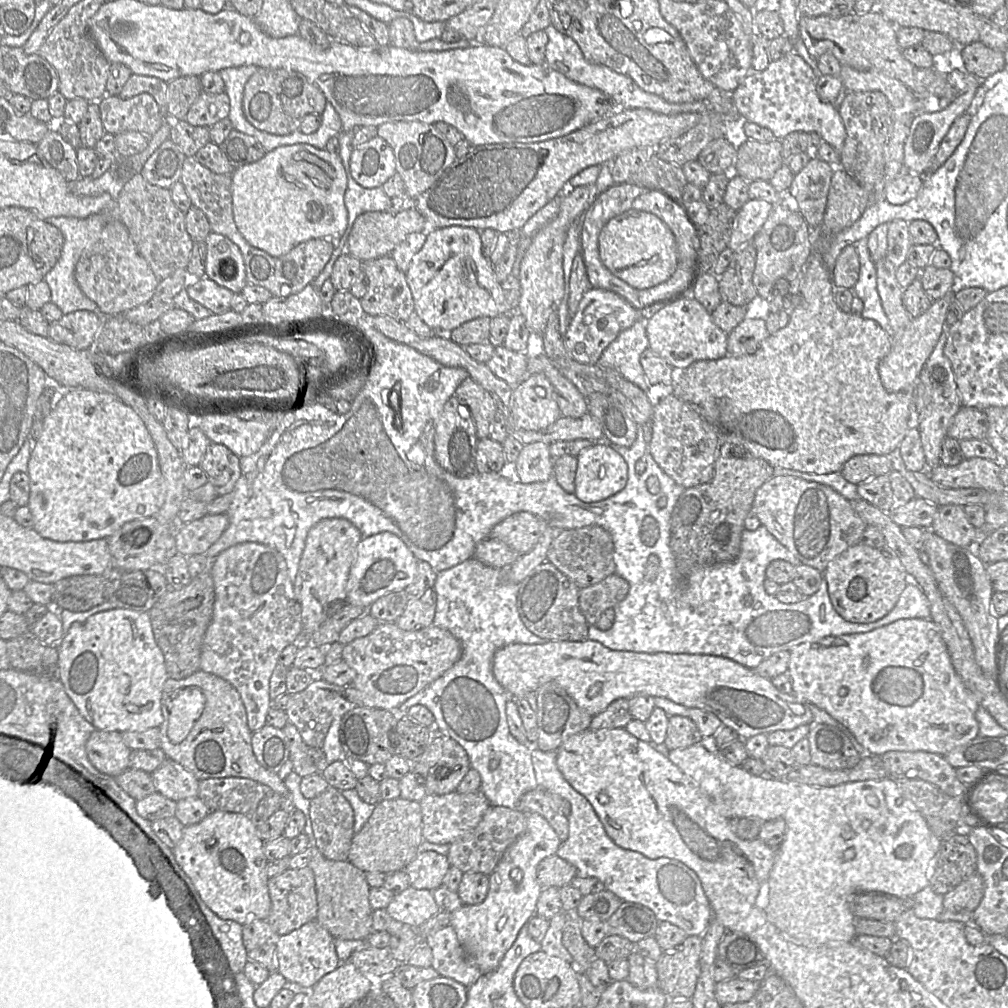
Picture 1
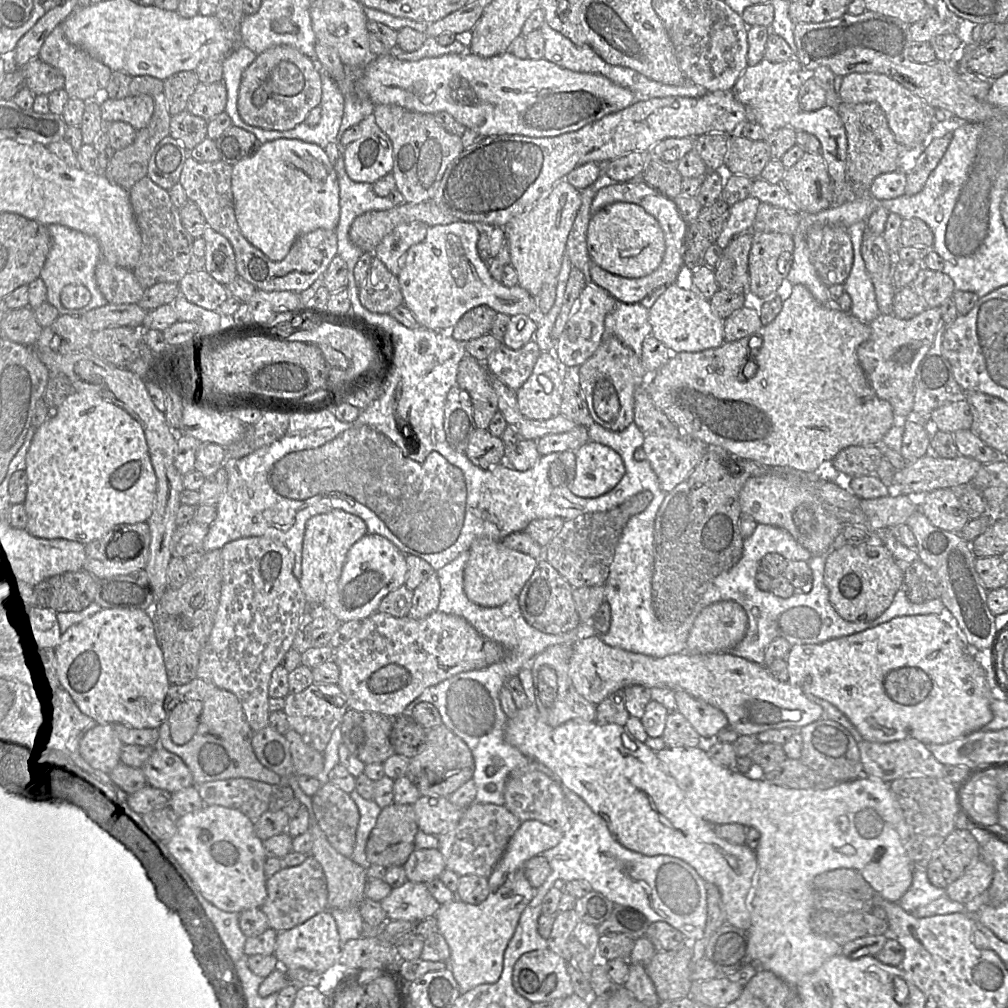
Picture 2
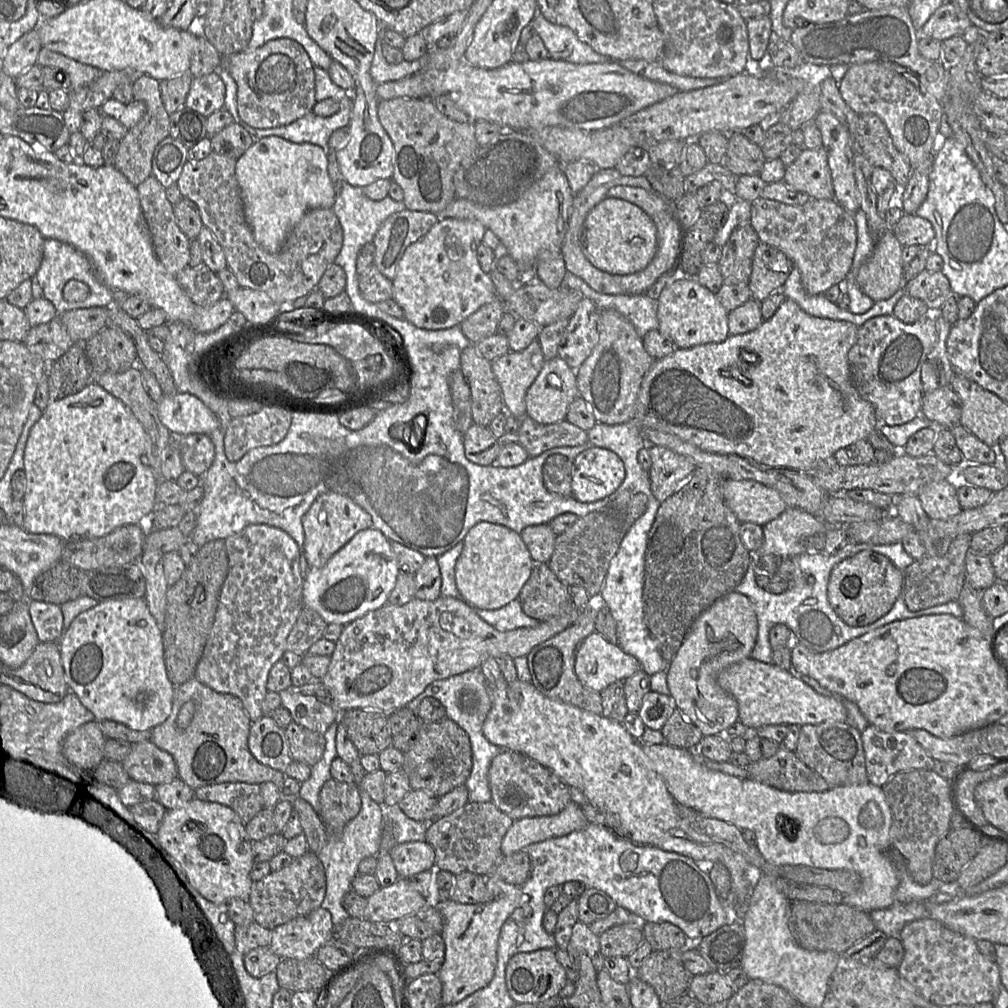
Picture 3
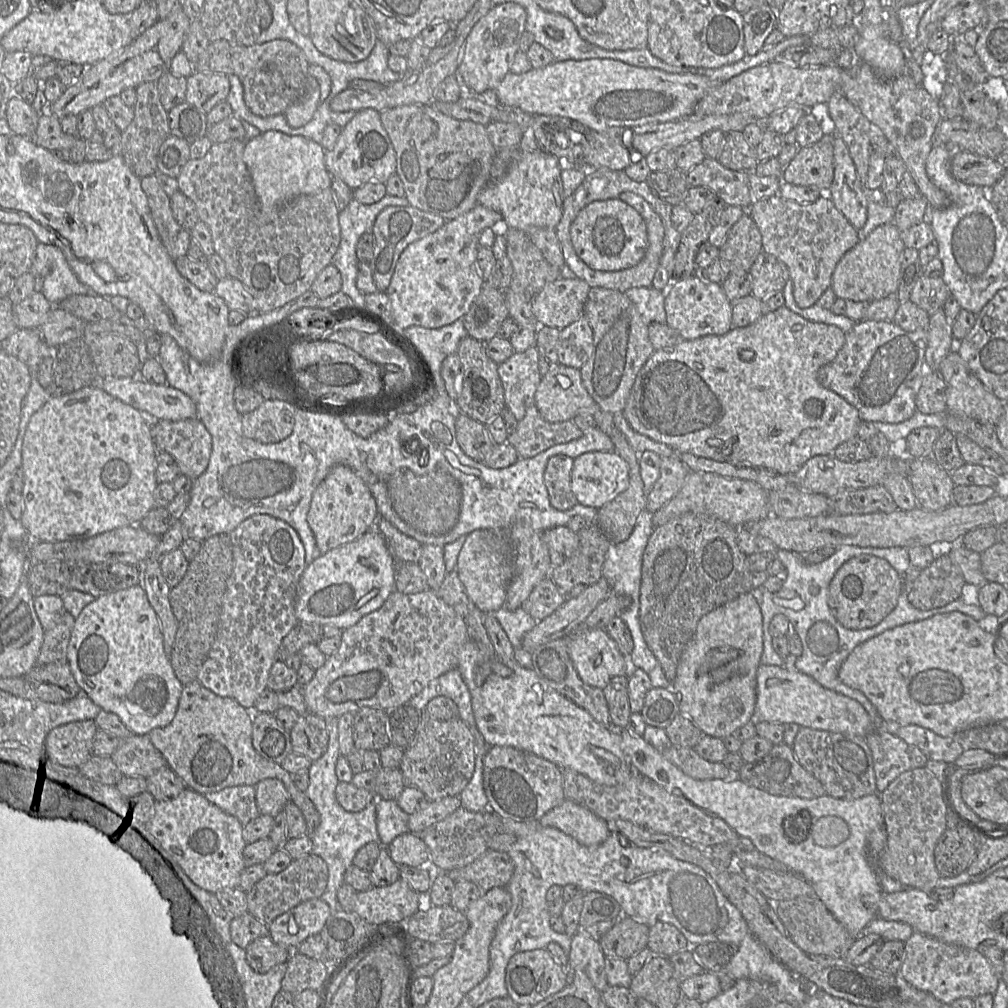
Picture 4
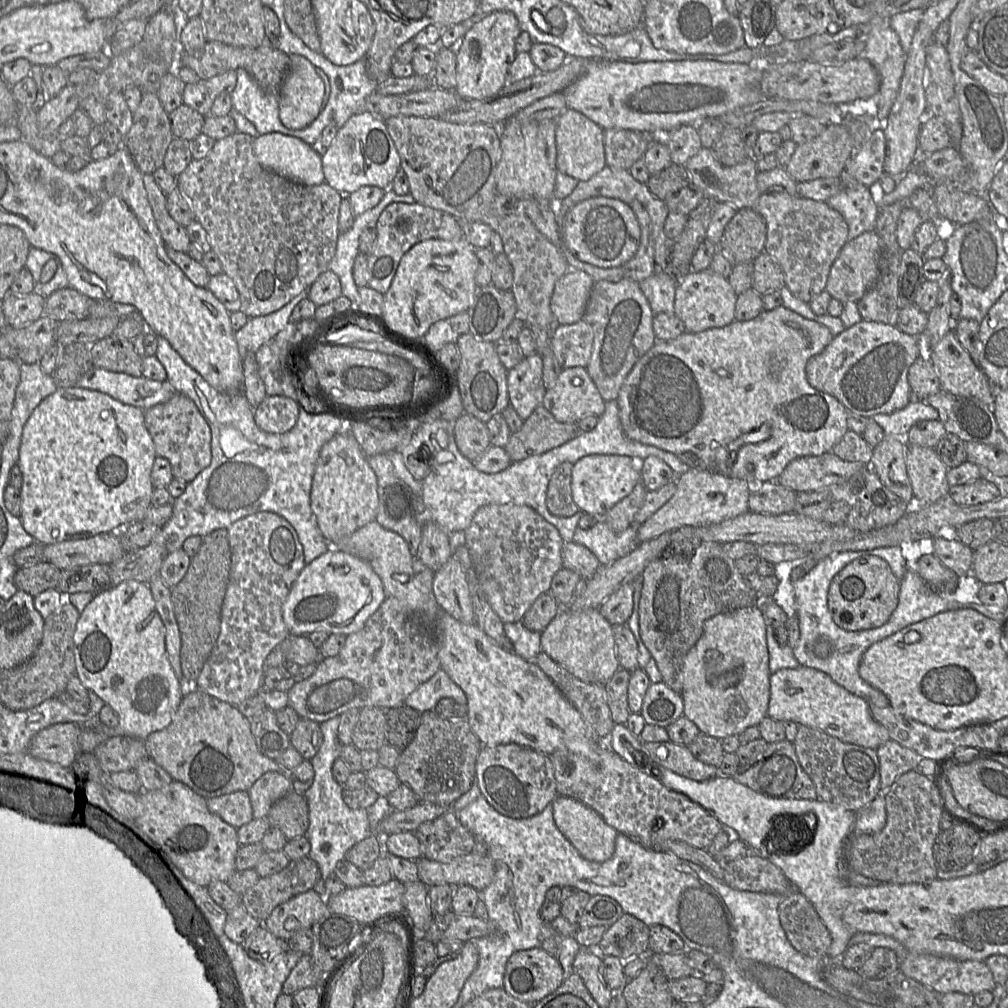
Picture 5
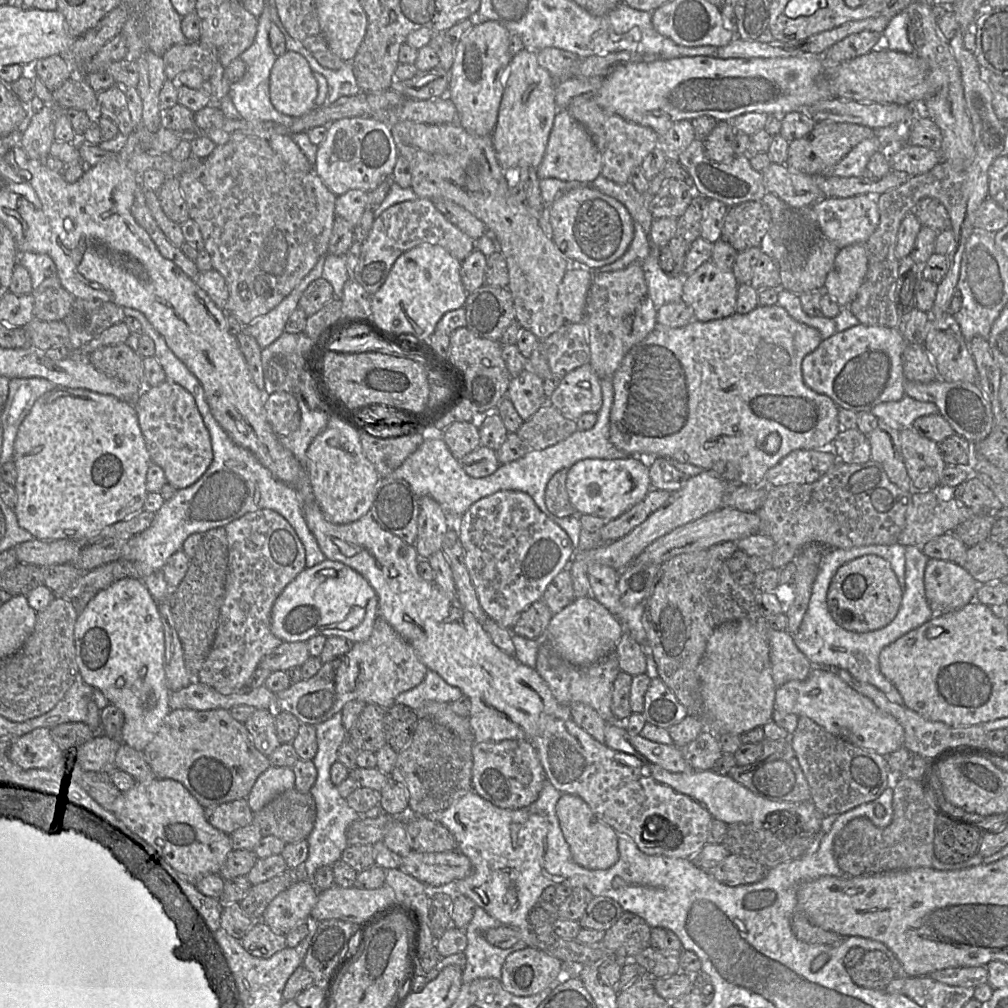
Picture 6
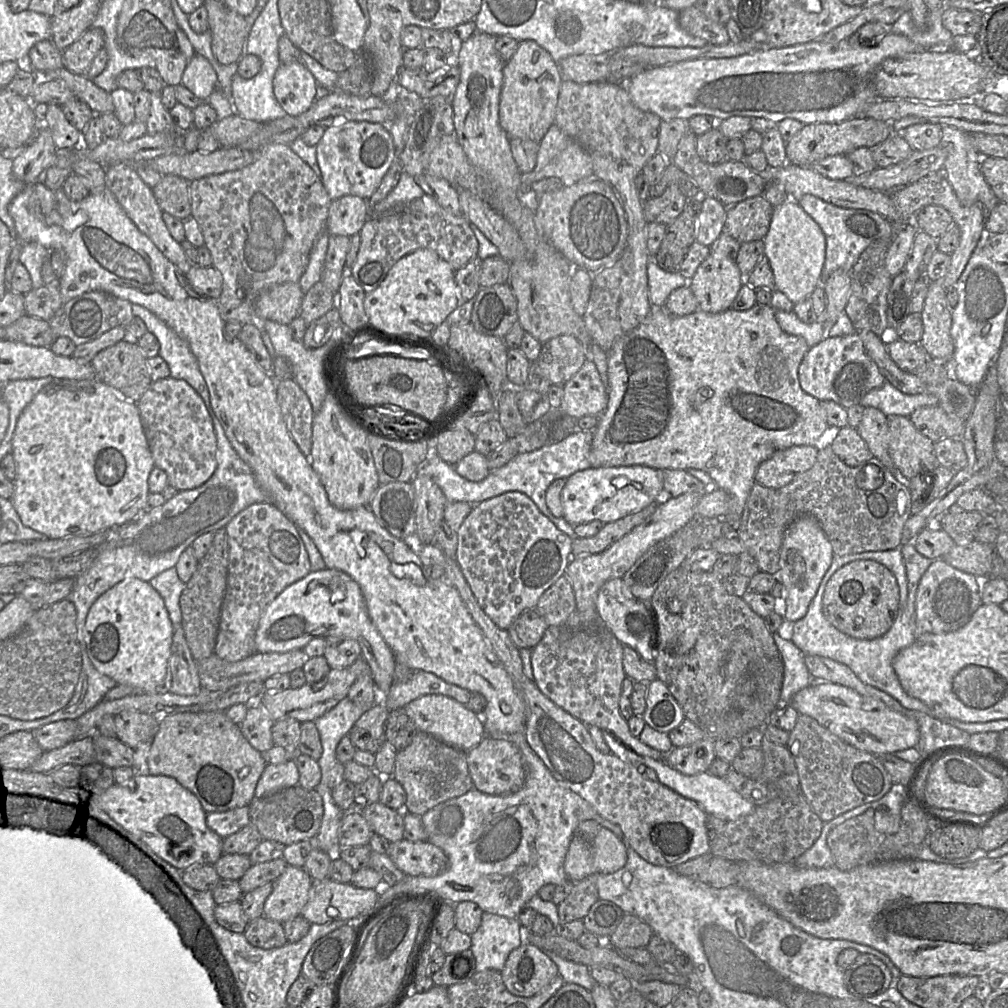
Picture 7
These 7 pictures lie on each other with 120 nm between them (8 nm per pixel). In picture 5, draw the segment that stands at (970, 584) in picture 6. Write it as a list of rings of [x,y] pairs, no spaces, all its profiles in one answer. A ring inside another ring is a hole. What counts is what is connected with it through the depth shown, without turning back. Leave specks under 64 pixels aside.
[[[933,553],[920,557],[916,564],[916,572],[940,595],[952,594],[960,578],[953,570],[944,566]]]

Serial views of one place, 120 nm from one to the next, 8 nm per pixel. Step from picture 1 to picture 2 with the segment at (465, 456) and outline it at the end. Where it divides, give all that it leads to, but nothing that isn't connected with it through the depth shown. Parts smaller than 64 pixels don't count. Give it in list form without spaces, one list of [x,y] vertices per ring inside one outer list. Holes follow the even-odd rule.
[[[455,385],[447,395],[443,423],[446,441],[457,452],[466,452],[470,437],[477,429],[469,394]]]

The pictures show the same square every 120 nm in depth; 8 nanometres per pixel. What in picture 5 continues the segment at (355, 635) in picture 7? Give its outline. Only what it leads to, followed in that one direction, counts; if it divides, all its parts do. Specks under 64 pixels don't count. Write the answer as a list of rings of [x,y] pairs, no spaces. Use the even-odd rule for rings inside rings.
[[[330,547],[299,573],[282,605],[282,616],[290,635],[326,631],[347,636],[359,631],[385,599],[382,581],[368,562]]]

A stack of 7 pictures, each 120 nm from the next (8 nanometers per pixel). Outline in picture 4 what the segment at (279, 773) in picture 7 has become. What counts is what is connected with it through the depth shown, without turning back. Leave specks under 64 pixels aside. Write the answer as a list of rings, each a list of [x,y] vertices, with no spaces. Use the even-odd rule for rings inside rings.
[[[268,778],[255,785],[256,804],[262,815],[275,817],[290,801],[288,791],[278,779]]]

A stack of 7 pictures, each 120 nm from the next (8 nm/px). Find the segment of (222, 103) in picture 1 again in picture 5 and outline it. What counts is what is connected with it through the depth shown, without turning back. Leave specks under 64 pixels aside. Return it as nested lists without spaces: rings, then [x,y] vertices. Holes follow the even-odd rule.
[[[228,70],[209,79],[187,83],[183,93],[183,104],[203,116],[210,114],[214,100],[221,93],[231,94],[236,86],[236,70]]]

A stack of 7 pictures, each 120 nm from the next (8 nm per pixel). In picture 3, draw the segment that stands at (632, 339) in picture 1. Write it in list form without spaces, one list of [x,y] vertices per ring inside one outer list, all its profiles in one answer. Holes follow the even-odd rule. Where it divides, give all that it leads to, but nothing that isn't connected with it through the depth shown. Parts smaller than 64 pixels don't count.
[[[567,271],[562,286],[576,289],[590,299],[599,310],[613,309],[622,314],[634,326],[637,334],[644,337],[651,330],[659,329],[657,300],[643,294],[600,294],[590,288],[581,278]]]

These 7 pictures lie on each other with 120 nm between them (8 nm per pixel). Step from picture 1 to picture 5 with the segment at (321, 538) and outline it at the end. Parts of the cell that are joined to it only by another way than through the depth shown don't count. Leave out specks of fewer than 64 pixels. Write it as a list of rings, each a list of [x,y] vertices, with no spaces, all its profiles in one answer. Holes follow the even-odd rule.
[[[350,432],[337,433],[321,448],[311,488],[311,509],[327,542],[333,547],[375,520],[379,504],[377,477]]]

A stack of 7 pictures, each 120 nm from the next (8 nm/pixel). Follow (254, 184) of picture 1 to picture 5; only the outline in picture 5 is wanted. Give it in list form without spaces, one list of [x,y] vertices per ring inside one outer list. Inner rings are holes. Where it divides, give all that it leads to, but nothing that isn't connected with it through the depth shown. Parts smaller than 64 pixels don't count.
[[[270,132],[254,138],[253,149],[258,162],[264,168],[284,178],[306,186],[320,185],[325,182],[321,153],[299,138]]]

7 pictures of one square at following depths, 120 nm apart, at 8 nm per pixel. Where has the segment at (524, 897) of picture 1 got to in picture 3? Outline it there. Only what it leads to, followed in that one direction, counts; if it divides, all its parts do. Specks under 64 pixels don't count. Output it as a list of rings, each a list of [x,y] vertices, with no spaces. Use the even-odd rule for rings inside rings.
[[[571,801],[558,814],[515,820],[502,840],[502,855],[510,856],[531,844],[583,830],[589,824],[581,807]],[[496,875],[487,876],[488,900],[476,904],[461,904],[447,899],[433,901],[441,913],[444,925],[441,936],[445,955],[437,975],[442,983],[442,1005],[460,1002],[493,979],[497,966],[499,935],[504,922],[522,904],[521,886],[506,883]]]

